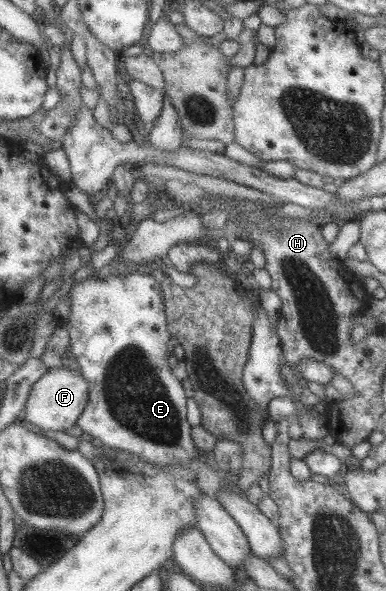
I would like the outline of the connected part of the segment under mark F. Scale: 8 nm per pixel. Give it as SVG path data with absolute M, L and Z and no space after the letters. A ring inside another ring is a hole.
M65 366L52 368L34 384L28 394L24 418L44 431L66 432L79 424L80 416L88 406L90 392L88 379L81 371L76 372Z

